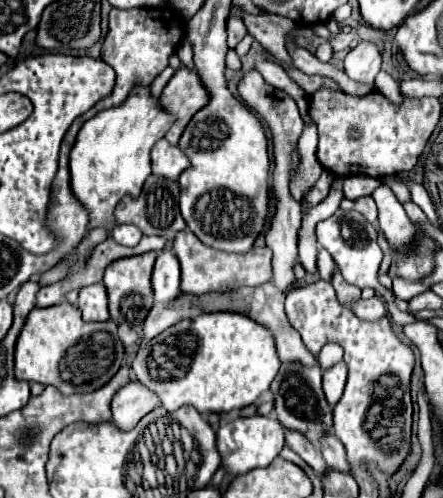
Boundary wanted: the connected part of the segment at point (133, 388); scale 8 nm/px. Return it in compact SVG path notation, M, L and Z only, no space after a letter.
M131 379L127 387L119 389L111 401L111 423L121 431L131 431L141 417L153 411L159 405L159 399L149 389L143 389L139 381Z

